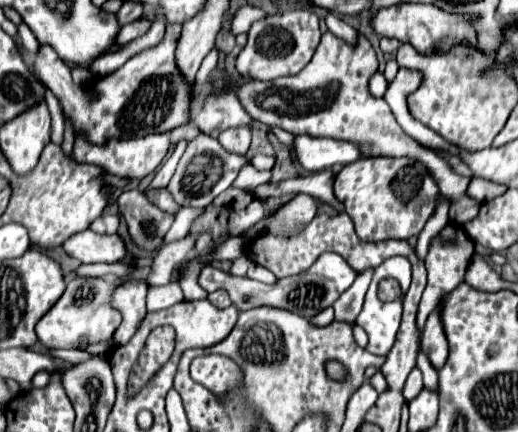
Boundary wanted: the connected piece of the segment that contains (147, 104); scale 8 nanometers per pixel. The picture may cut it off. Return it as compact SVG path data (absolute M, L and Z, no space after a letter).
M168 24L166 36L158 46L132 56L118 70L102 76L92 88L76 86L70 78L70 66L66 66L66 62L62 62L46 44L40 44L36 52L34 72L58 98L64 118L74 126L74 134L84 136L90 144L102 146L112 138L130 140L156 132L170 132L172 128L186 124L190 118L190 86L186 86L174 66L174 50L180 30L180 24Z

